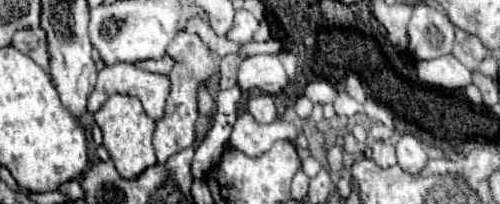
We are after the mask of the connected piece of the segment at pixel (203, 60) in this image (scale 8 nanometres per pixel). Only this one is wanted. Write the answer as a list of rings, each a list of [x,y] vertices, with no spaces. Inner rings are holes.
[[[179,34],[167,50],[169,56],[177,62],[175,68],[169,74],[171,80],[171,94],[167,98],[167,112],[165,118],[157,122],[155,134],[153,134],[153,146],[157,154],[157,162],[165,164],[173,154],[185,150],[195,140],[195,120],[197,120],[197,84],[209,82],[217,70],[215,58],[211,56],[209,48],[203,44],[203,40],[197,34]]]

